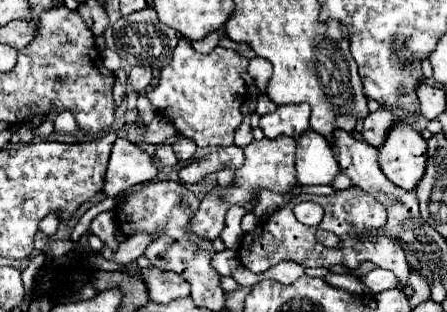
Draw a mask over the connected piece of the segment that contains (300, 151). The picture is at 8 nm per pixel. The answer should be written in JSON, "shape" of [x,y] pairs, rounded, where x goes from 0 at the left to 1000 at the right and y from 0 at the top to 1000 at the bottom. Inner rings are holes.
{"shape":[[[700,413],[664,446],[664,580],[673,593],[736,593],[763,548],[732,446]]]}

